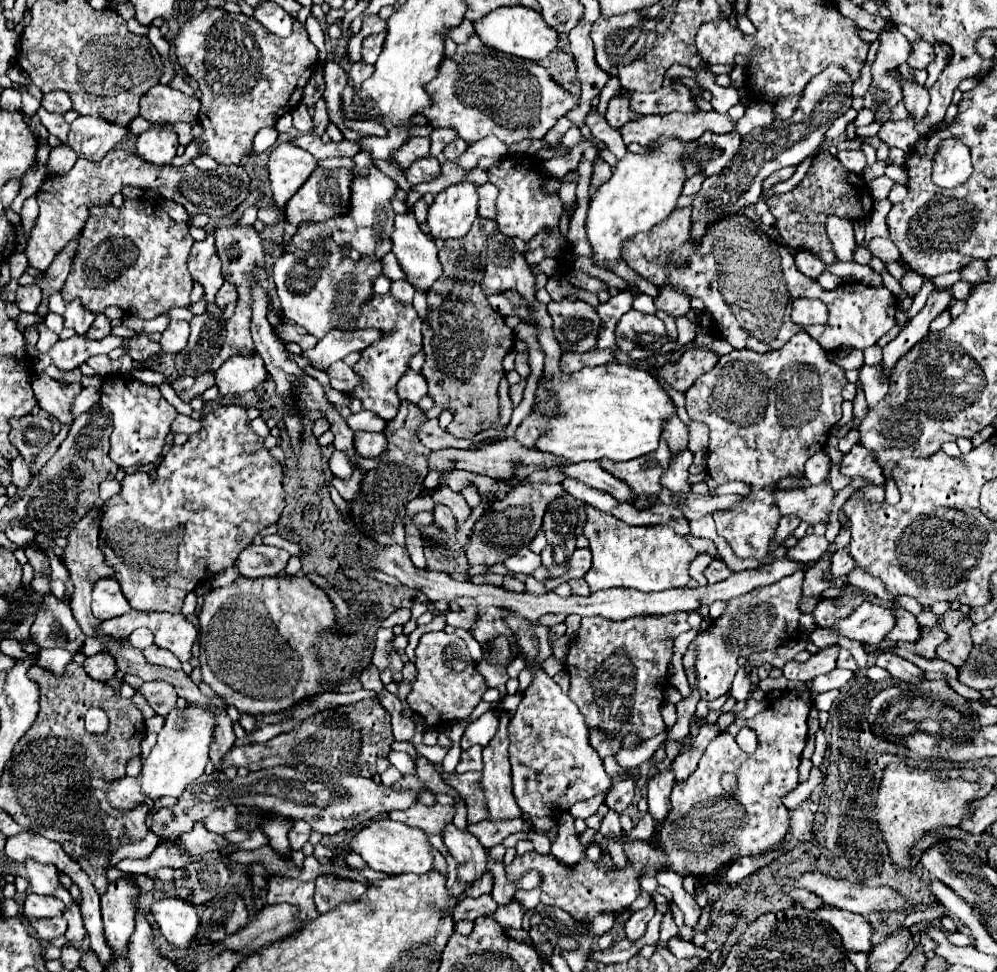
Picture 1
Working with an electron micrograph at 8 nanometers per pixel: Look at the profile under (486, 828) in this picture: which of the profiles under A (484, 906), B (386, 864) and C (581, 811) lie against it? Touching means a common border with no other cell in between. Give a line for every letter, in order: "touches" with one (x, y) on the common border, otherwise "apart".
A: apart
B: apart
C: apart

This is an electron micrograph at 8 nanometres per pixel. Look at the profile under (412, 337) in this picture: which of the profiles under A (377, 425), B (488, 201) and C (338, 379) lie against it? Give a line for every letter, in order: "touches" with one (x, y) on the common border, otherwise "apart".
A: touches (376, 413)
B: apart
C: touches (360, 381)

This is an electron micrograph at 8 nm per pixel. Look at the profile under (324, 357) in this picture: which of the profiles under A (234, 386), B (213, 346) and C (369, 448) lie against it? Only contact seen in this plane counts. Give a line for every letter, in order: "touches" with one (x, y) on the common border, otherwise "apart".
A: apart
B: apart
C: apart

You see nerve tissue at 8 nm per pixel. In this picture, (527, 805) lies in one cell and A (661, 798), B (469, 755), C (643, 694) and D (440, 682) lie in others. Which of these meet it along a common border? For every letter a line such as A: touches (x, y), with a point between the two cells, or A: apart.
A: apart
B: apart
C: touches (587, 726)
D: apart

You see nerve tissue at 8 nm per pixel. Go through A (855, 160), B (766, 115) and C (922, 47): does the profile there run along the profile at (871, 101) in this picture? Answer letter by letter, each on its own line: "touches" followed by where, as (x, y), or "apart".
A: apart
B: apart
C: touches (911, 53)

